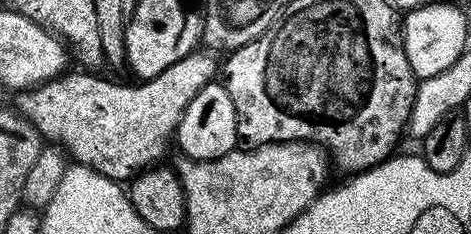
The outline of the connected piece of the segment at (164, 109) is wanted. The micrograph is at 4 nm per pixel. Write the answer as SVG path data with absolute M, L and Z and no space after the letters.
M200 49L201 51L193 51L182 54L181 58L175 60L167 69L163 69L163 73L159 73L154 79L147 79L138 82L138 87L128 87L125 83L112 83L109 79L96 79L96 74L81 73L85 75L69 75L64 74L62 77L53 79L49 83L43 83L40 87L31 87L28 91L18 94L16 96L17 104L16 110L31 124L38 133L40 133L42 140L57 141L53 139L61 139L60 146L67 152L68 158L74 164L90 167L93 171L98 171L100 175L106 175L108 179L116 179L118 181L129 181L141 174L142 171L148 171L150 167L160 164L161 159L165 155L165 150L168 149L169 143L171 147L171 140L174 138L179 121L183 117L183 113L187 109L187 105L191 105L191 101L195 97L195 93L199 93L199 89L206 87L208 83L214 82L216 73L219 71L219 59L216 54L210 53L208 50Z

